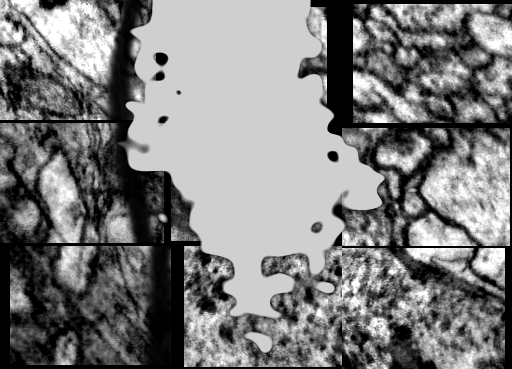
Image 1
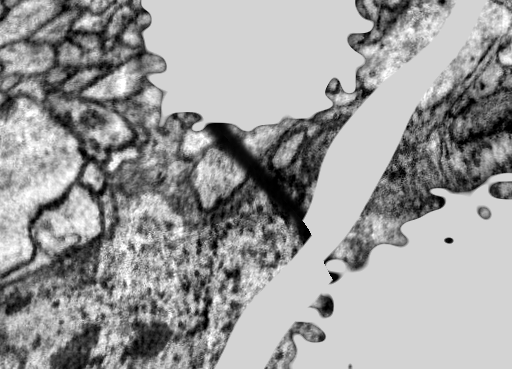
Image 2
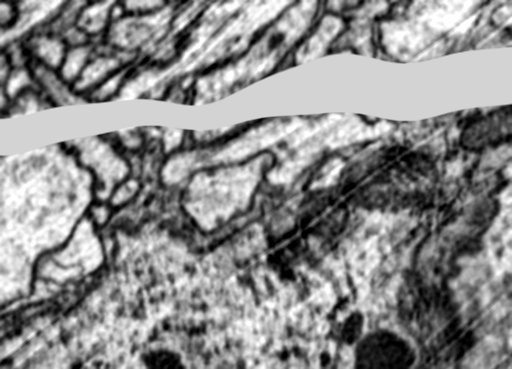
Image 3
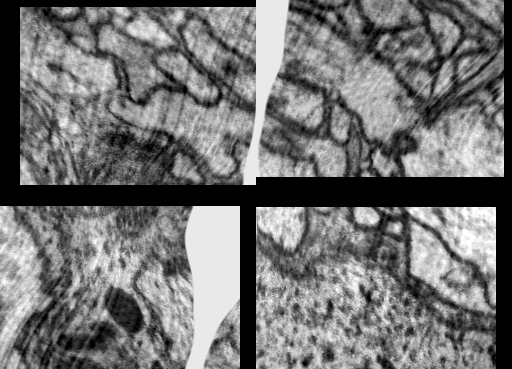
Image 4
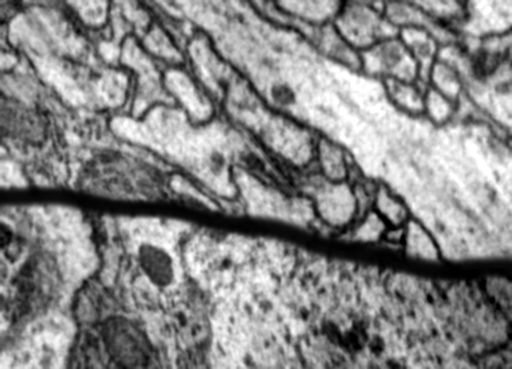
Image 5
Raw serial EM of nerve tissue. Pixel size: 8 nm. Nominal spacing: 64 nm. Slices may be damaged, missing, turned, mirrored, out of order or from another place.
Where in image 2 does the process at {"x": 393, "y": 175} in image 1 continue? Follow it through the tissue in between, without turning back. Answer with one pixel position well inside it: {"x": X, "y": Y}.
{"x": 123, "y": 154}

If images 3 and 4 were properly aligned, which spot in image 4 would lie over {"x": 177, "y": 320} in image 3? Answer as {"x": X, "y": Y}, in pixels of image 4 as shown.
{"x": 341, "y": 336}

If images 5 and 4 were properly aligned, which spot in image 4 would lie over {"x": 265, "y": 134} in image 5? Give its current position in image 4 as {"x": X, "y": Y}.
{"x": 275, "y": 102}

